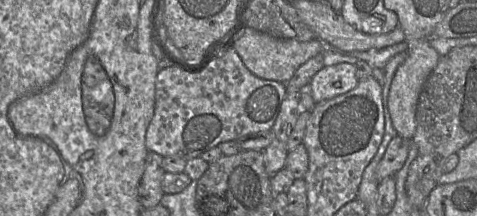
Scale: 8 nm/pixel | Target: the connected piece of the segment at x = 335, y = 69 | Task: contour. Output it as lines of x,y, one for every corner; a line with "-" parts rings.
339,63
320,69
308,87
314,101
319,103
354,89
358,81
355,65

